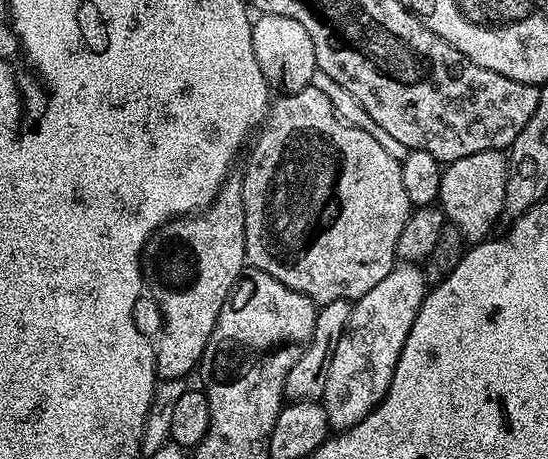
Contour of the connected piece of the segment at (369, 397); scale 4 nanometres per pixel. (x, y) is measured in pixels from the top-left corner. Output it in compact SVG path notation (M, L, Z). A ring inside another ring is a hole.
M399 264L381 284L354 299L349 324L341 340L337 340L337 352L333 352L333 364L329 364L329 380L325 380L321 399L332 431L347 430L369 416L371 409L387 394L409 328L413 328L413 320L417 320L417 312L427 297L428 282L418 265Z

